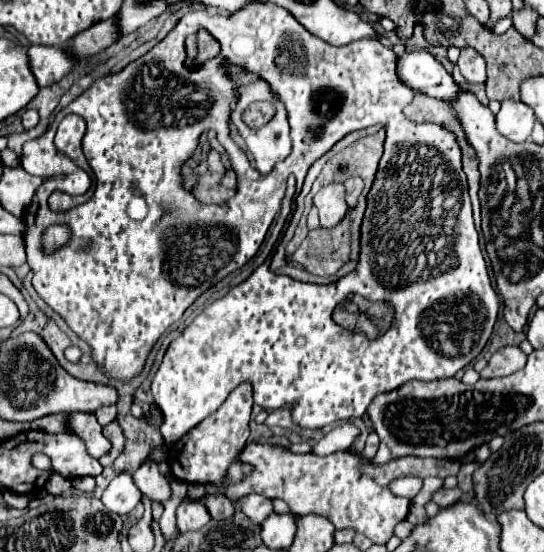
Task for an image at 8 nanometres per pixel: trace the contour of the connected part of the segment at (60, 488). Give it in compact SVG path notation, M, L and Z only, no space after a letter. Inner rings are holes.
M53 473L53 475L49 477L47 485L45 485L45 491L51 493L51 495L59 495L59 493L63 493L63 491L67 491L67 489L71 489L71 481L69 481L69 479L63 479L63 477L57 475L57 473Z

